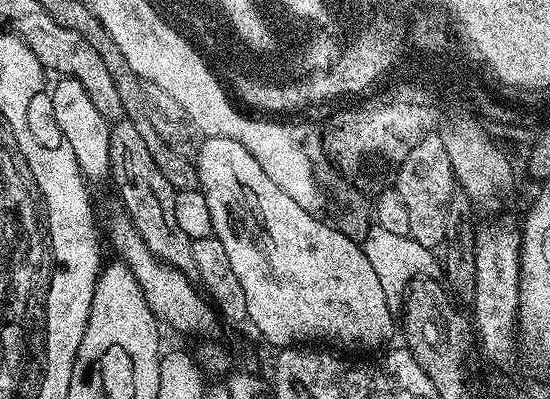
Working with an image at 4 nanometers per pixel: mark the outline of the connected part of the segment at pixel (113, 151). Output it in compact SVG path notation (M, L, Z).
M121 118L110 128L110 174L109 178L114 179L118 186L118 193L122 197L125 212L134 223L134 228L140 233L140 237L148 245L148 249L163 262L169 263L171 267L179 269L189 268L192 264L192 253L189 237L176 225L176 197L174 196L174 186L156 169L156 161L152 161L152 153L148 149L148 141L136 129L136 125L131 119Z

